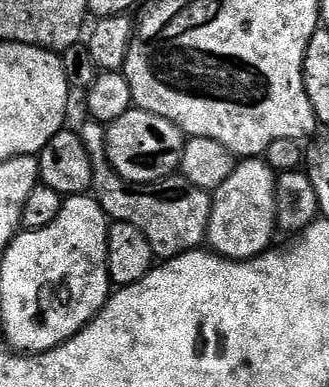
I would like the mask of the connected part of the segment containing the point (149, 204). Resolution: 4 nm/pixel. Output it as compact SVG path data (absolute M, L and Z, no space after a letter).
M92 117L86 120L79 127L79 134L91 157L91 194L110 220L135 225L135 229L147 237L158 260L174 259L177 255L198 250L206 242L209 233L209 218L213 208L210 192L191 185L184 177L160 179L157 183L128 183L109 163L109 155L105 151L106 124Z

